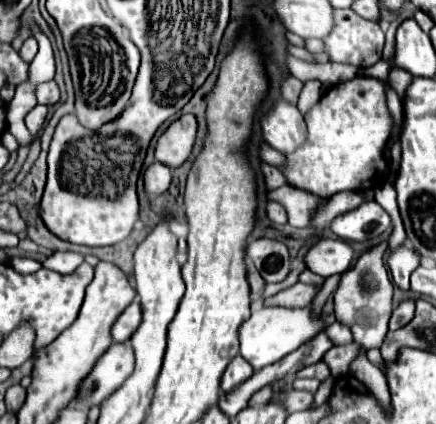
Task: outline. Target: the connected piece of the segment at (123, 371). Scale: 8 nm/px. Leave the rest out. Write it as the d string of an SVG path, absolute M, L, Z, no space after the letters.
M111 344L111 348L97 360L89 376L81 380L71 406L85 404L87 408L99 406L111 396L123 380L133 372L133 350L129 344Z

